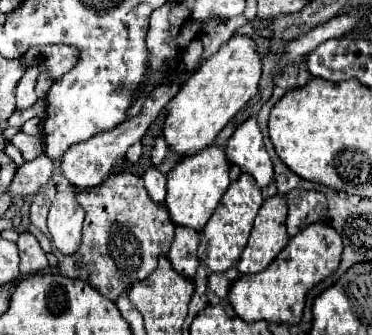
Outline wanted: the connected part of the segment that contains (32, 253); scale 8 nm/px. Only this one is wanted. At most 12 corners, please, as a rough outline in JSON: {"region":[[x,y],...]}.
{"region":[[28,231],[20,233],[20,273],[48,267],[46,253]]}

